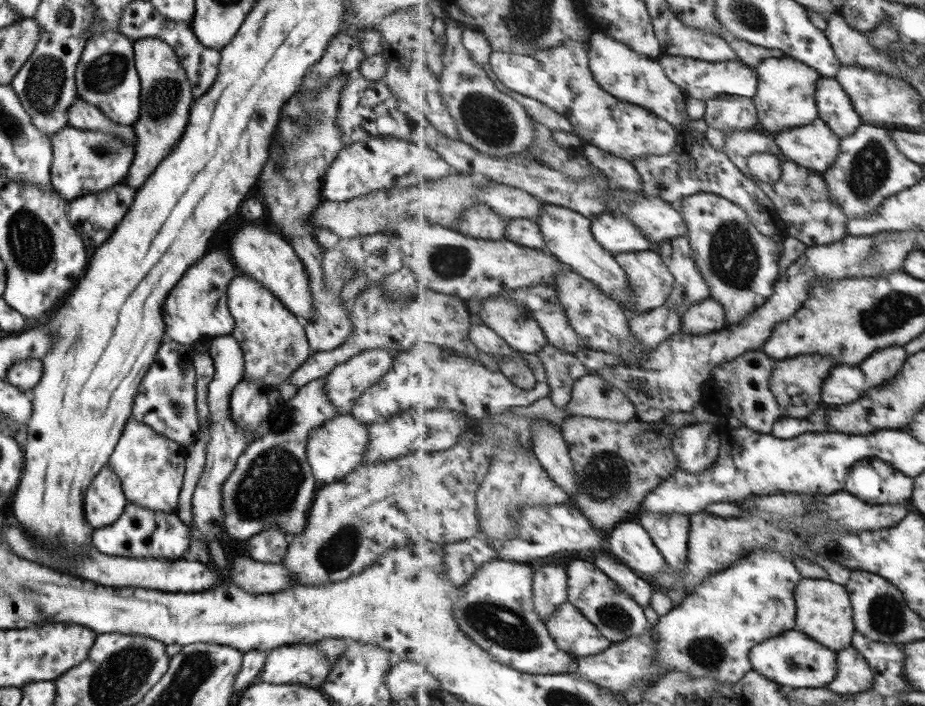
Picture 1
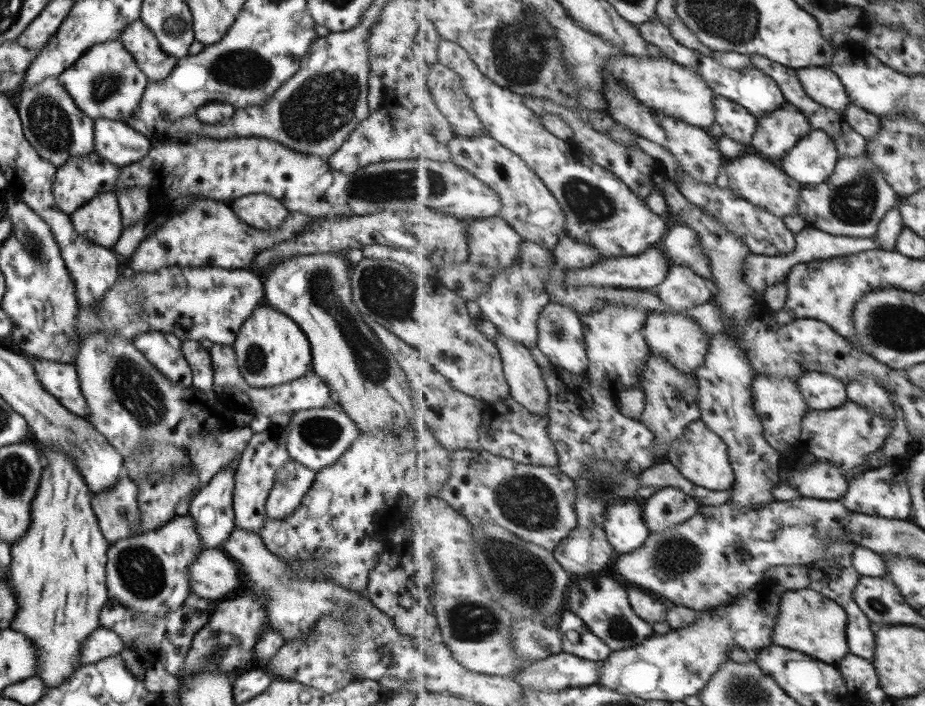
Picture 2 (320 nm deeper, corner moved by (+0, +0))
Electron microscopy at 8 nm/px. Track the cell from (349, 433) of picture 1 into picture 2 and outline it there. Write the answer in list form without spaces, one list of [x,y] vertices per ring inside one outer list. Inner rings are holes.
[[[332,407],[292,412],[285,432],[285,448],[290,460],[306,466],[313,472],[335,463],[360,435],[357,425],[342,410]]]

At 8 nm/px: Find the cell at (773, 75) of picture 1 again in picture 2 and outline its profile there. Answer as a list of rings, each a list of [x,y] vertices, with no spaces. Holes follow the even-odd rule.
[[[786,102],[779,110],[758,119],[758,129],[750,148],[769,160],[783,160],[813,129],[808,116],[795,104]]]

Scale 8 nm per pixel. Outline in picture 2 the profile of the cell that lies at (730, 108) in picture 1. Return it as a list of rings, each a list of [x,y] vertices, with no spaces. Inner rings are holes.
[[[718,96],[714,102],[716,123],[721,126],[724,136],[750,146],[756,130],[758,118],[737,102]]]

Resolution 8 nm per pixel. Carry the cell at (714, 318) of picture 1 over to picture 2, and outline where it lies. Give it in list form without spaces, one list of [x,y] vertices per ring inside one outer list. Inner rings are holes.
[[[686,312],[649,313],[643,334],[652,354],[660,354],[675,364],[682,372],[694,374],[704,364],[711,343],[711,338],[705,332],[703,325]]]

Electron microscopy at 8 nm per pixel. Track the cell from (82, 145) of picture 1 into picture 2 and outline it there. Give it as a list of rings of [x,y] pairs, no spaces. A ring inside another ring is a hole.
[[[95,152],[83,157],[71,157],[65,164],[56,167],[51,183],[51,194],[56,207],[65,214],[76,211],[86,201],[99,195],[101,192],[112,192],[119,167],[107,161],[103,161]]]

